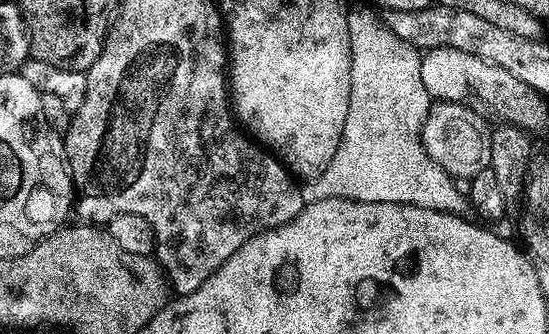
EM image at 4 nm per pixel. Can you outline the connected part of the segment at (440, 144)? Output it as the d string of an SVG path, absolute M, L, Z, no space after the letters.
M451 101L431 104L422 128L422 142L430 158L440 163L440 167L444 167L444 171L453 178L471 178L480 171L489 169L492 159L491 126L486 125L485 119L487 120L477 108L470 105L457 105Z

